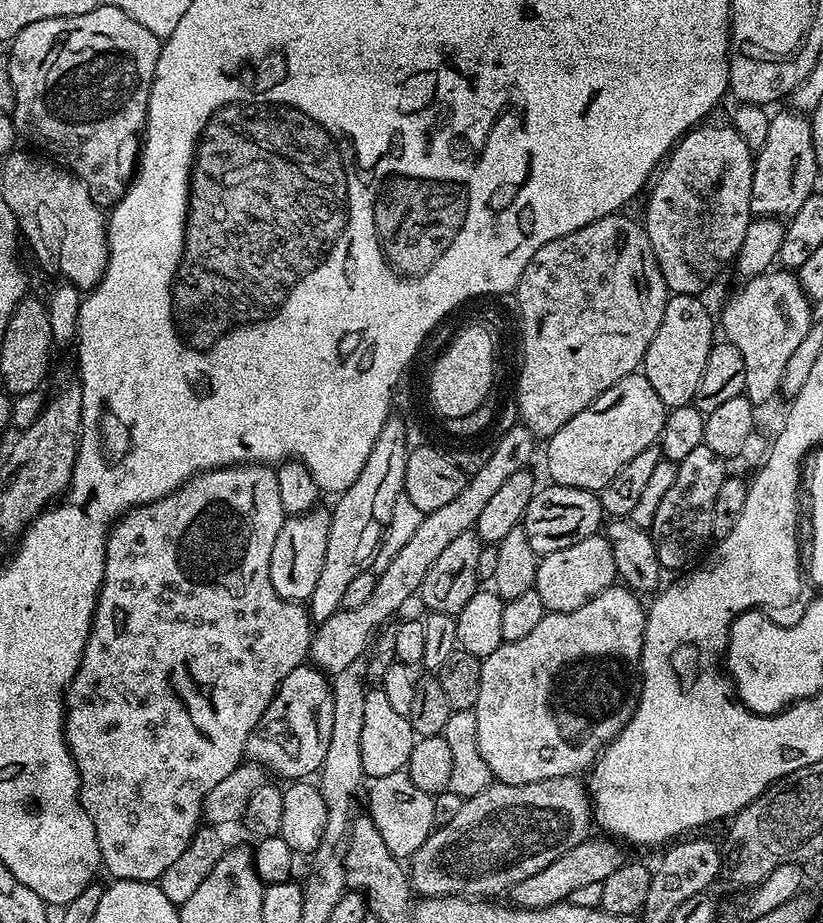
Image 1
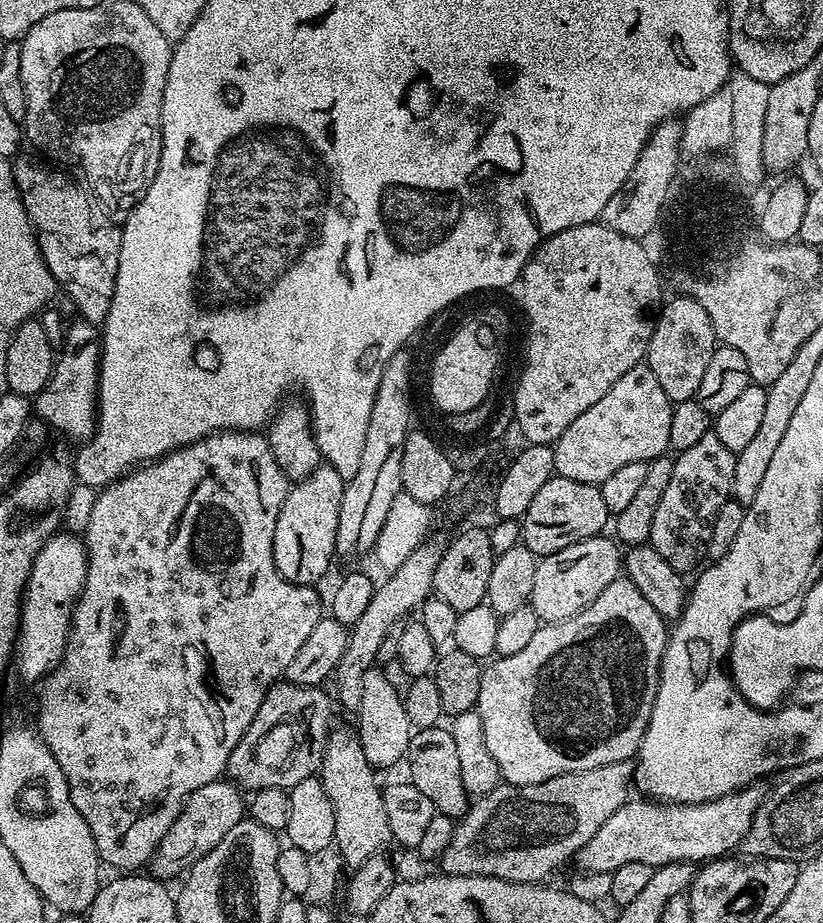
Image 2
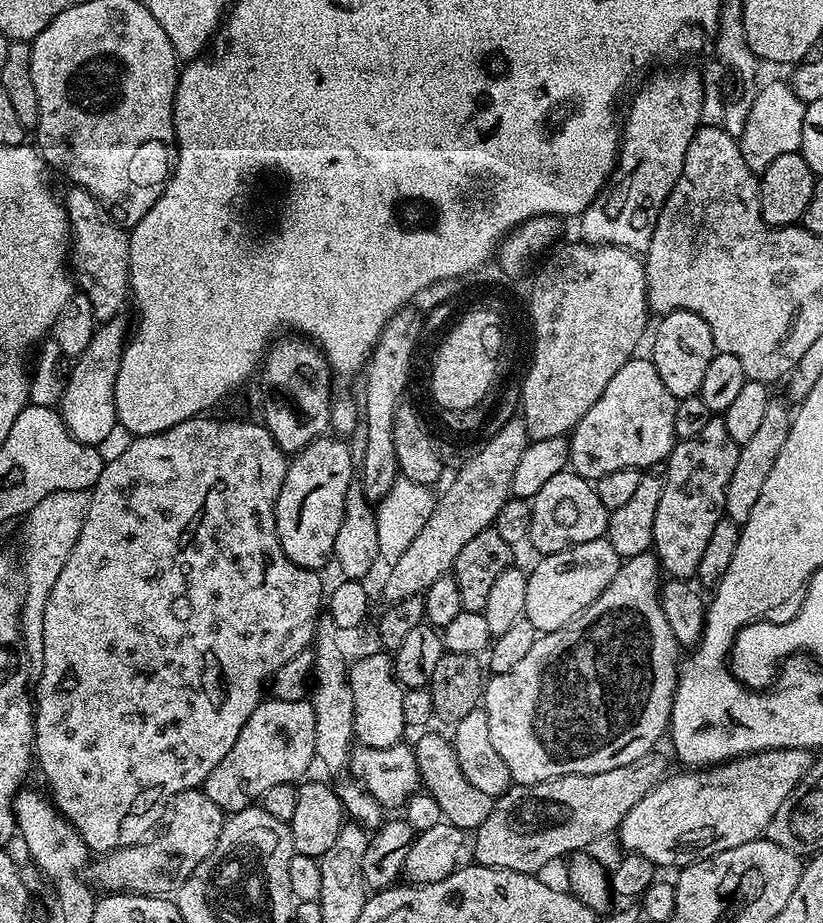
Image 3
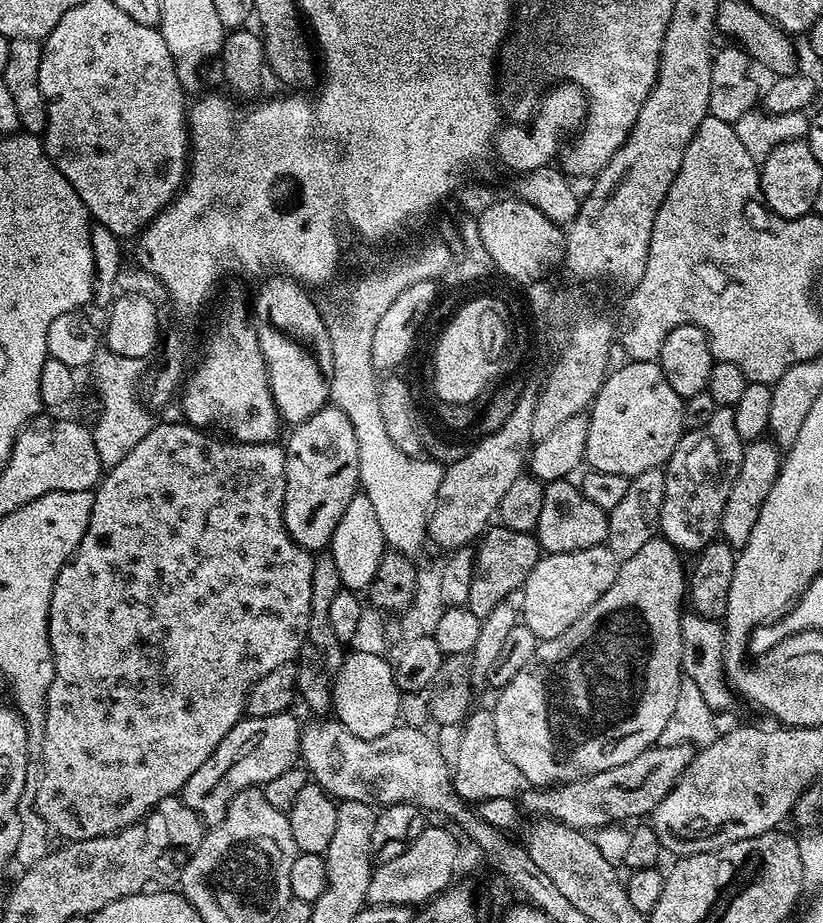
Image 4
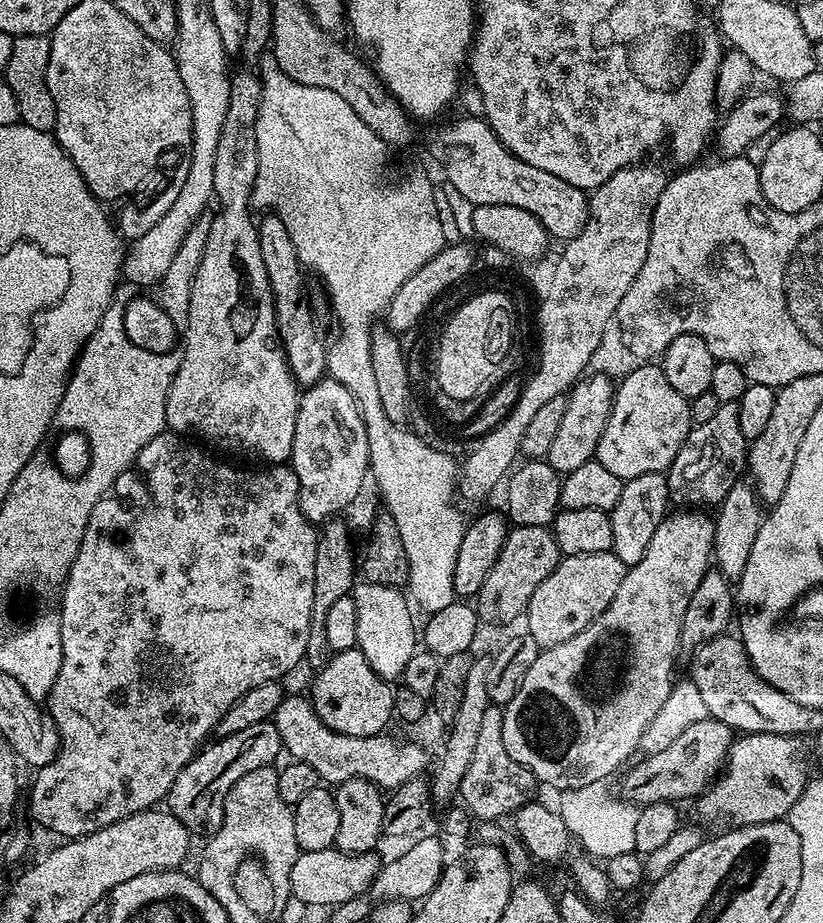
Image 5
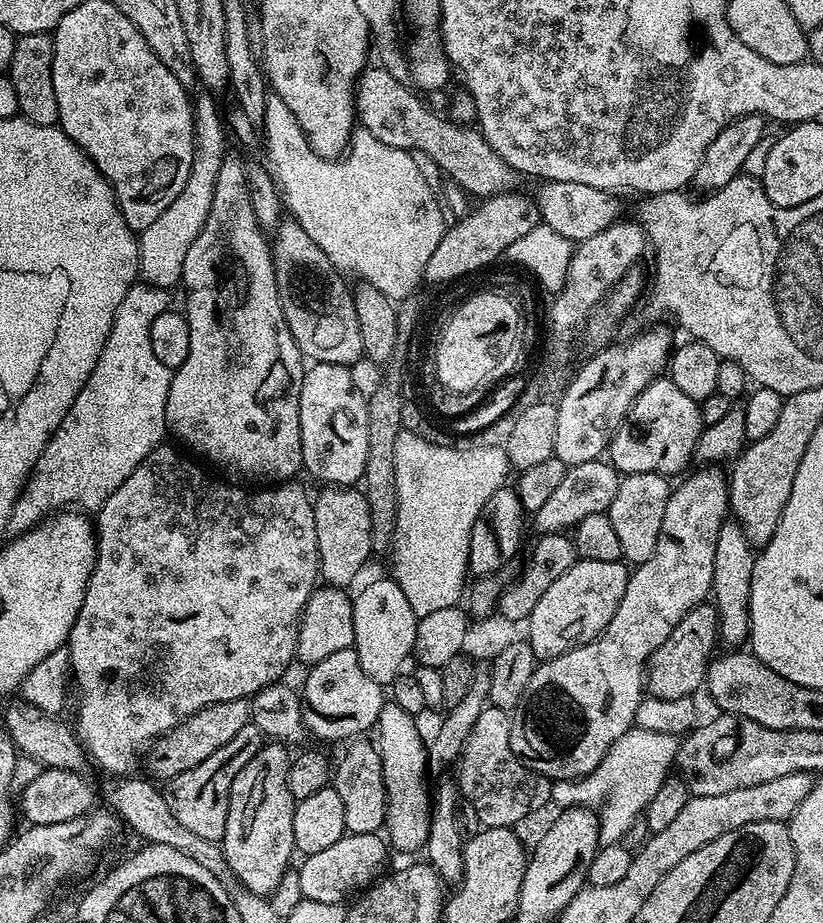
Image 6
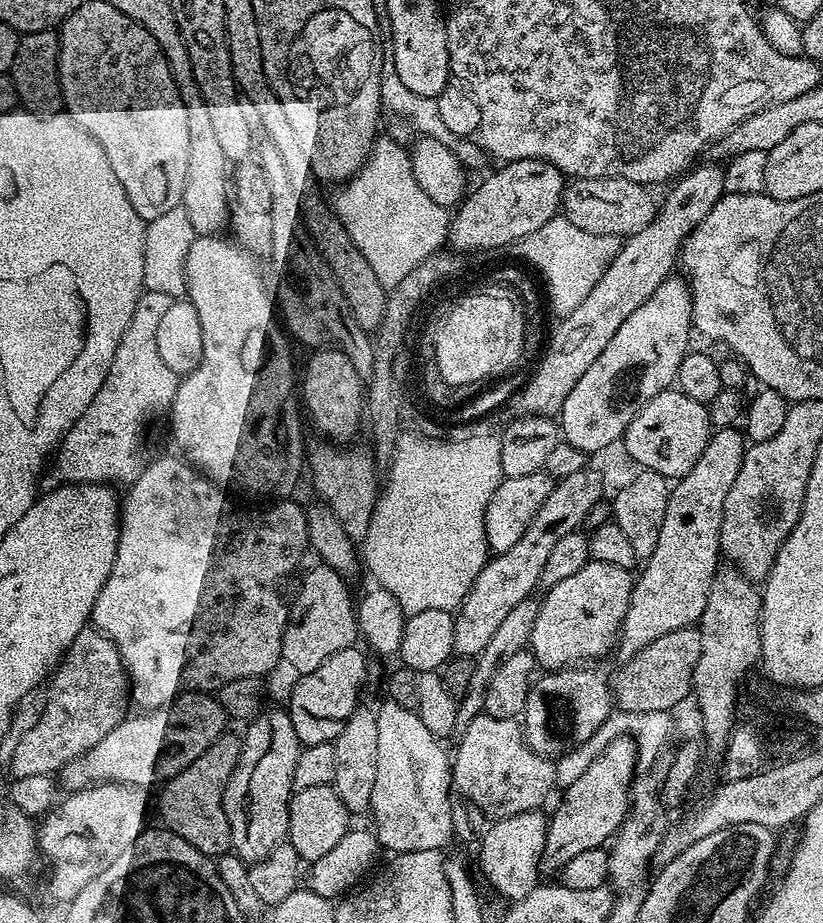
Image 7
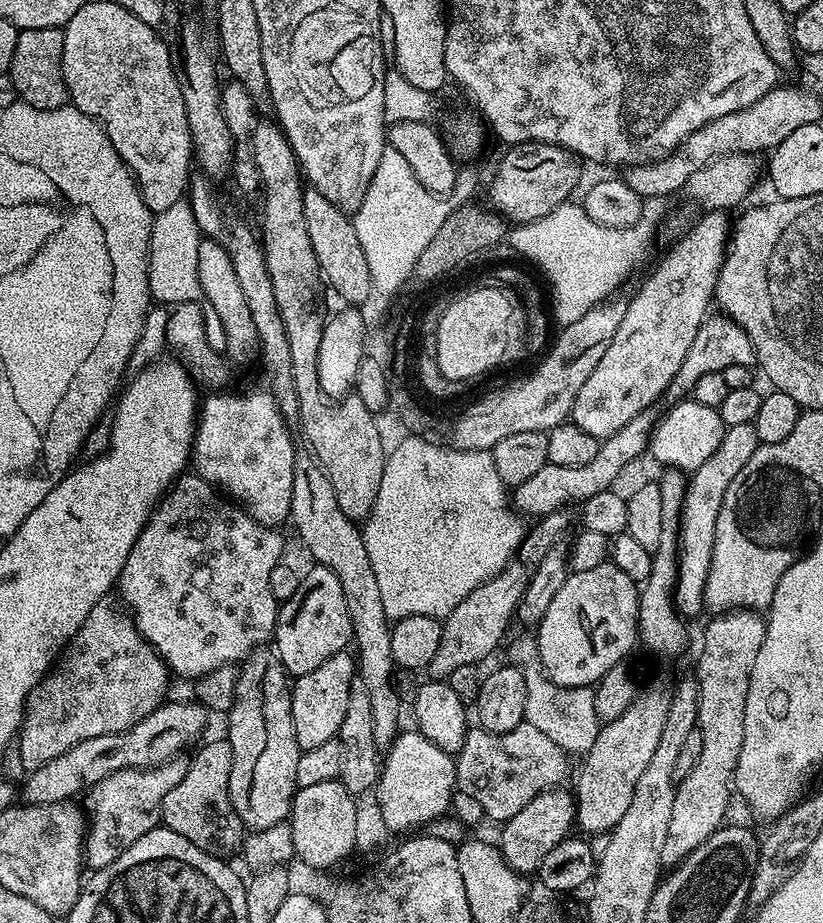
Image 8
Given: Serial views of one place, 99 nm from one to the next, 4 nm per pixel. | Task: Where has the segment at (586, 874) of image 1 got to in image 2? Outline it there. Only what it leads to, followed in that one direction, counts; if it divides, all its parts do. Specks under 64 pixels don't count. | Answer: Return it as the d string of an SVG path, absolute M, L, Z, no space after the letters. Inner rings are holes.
M756 786L741 788L717 800L701 804L669 804L652 798L629 798L596 831L594 838L582 846L574 860L584 872L611 874L626 862L646 862L651 868L686 860L707 862L735 853L750 830L750 822L762 799Z

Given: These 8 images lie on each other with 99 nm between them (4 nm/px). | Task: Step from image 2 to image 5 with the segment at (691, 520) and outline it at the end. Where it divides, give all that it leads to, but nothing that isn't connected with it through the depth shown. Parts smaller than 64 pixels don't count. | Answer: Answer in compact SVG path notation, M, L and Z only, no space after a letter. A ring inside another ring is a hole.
M720 404L717 413L688 432L674 462L667 470L669 501L682 508L714 508L743 475L748 441L739 429L738 406Z

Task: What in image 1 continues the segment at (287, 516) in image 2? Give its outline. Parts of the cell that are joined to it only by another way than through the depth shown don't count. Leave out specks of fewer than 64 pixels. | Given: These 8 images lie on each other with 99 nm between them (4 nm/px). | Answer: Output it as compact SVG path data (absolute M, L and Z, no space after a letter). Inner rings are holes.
M316 506L310 512L301 516L288 516L282 530L278 530L278 542L274 542L274 550L270 554L270 582L274 582L274 590L287 600L307 602L314 594L314 585L322 574L322 562L326 562L326 538L328 537L328 522L330 512L327 507Z

